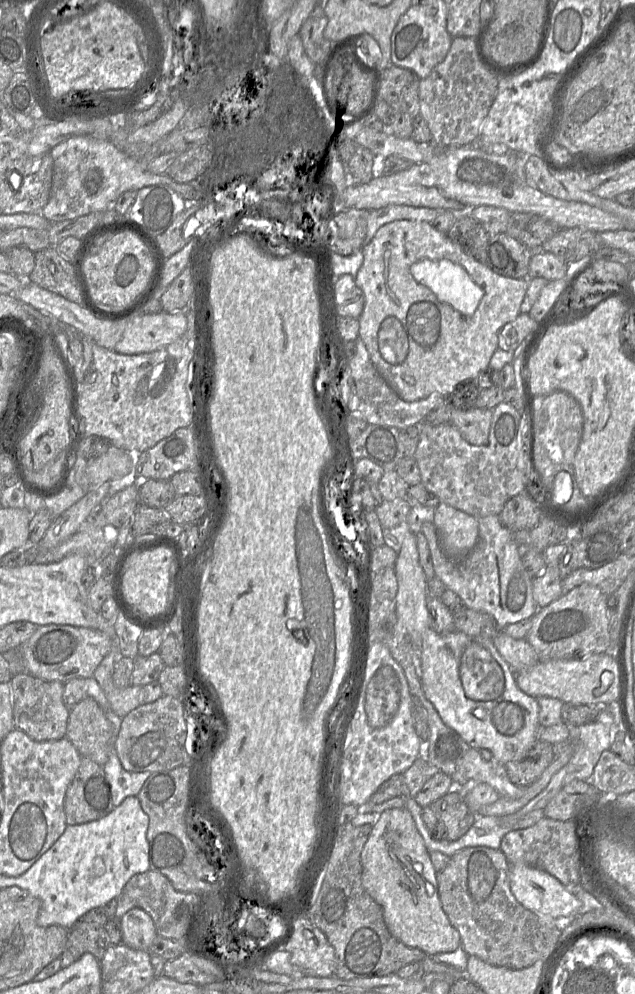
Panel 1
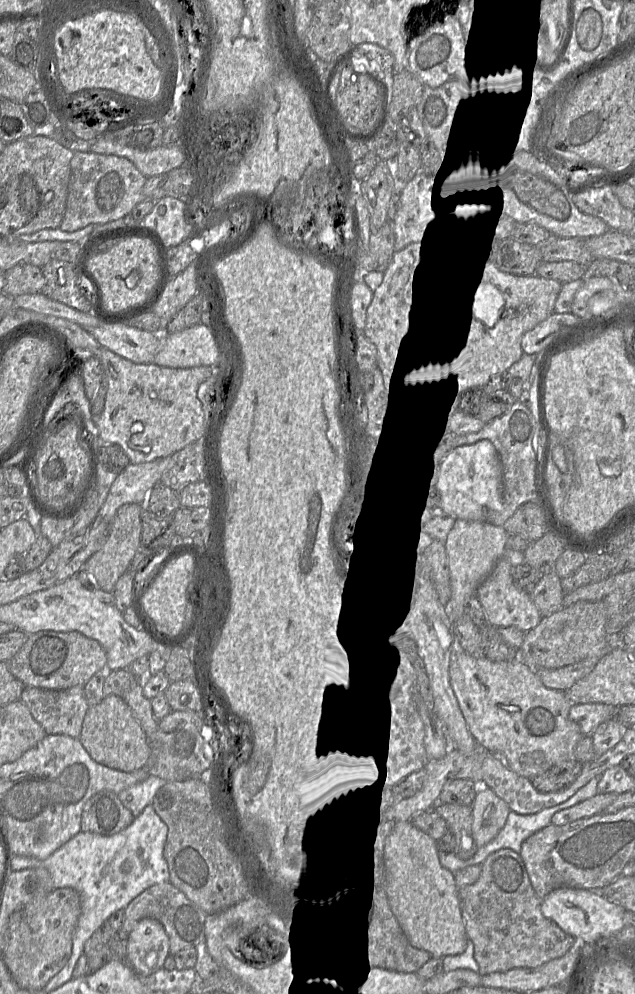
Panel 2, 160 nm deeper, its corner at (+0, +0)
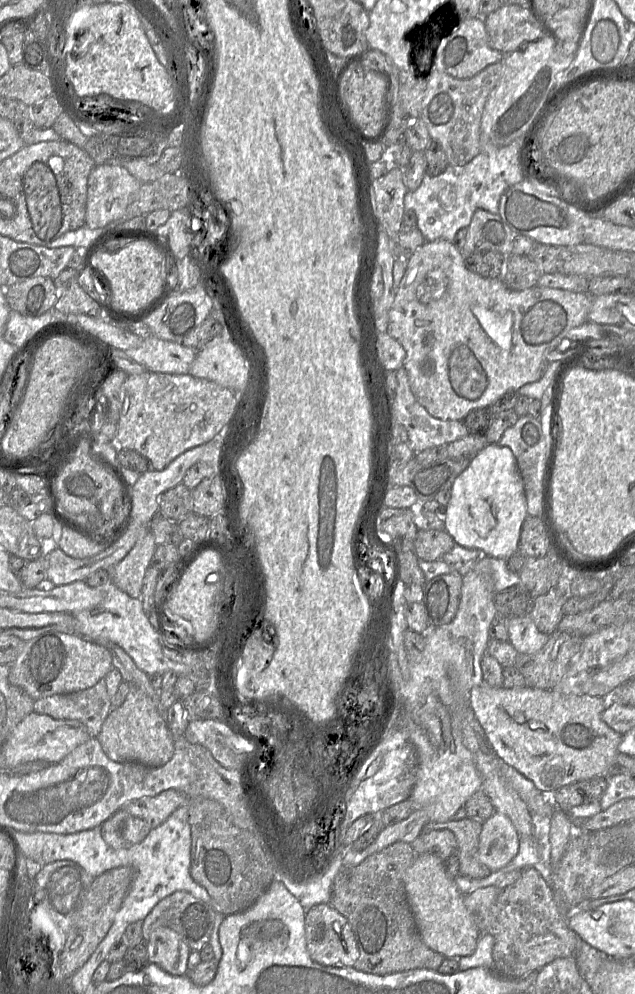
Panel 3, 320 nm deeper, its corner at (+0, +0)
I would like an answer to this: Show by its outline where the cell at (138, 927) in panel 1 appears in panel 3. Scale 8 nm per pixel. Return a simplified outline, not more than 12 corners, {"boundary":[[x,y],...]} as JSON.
{"boundary":[[168,927],[155,929],[149,962],[174,976],[187,974],[191,949]]}

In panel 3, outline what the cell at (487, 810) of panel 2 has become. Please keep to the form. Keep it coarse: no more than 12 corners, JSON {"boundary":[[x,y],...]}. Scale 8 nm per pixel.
{"boundary":[[496,811],[482,824],[479,860],[491,871],[517,855],[520,836]]}

